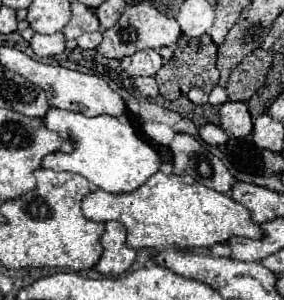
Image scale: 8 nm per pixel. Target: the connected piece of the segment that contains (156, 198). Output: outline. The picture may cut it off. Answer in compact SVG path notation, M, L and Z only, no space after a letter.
M152 174L140 188L126 194L110 194L106 190L88 192L82 198L82 214L88 220L118 220L126 226L126 244L130 248L210 248L232 236L262 238L258 224L250 222L250 212L234 202L228 194L216 192L192 176Z

